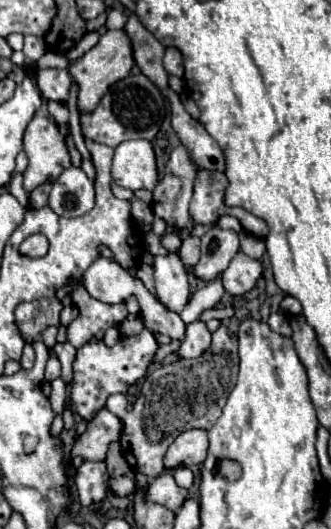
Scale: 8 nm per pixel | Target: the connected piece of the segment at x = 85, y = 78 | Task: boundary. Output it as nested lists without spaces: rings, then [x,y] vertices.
[[[124,29],[120,31],[106,31],[100,41],[78,61],[70,63],[66,57],[62,55],[56,55],[56,53],[50,53],[46,51],[38,61],[36,61],[36,67],[38,69],[44,69],[44,67],[58,67],[58,69],[66,69],[70,71],[72,79],[78,83],[80,87],[80,93],[78,93],[78,109],[82,113],[88,113],[92,111],[98,101],[102,99],[102,95],[106,93],[106,89],[114,83],[114,81],[120,81],[124,77],[130,75],[132,67],[134,67],[134,53],[132,53],[132,41],[128,37],[128,33]]]

